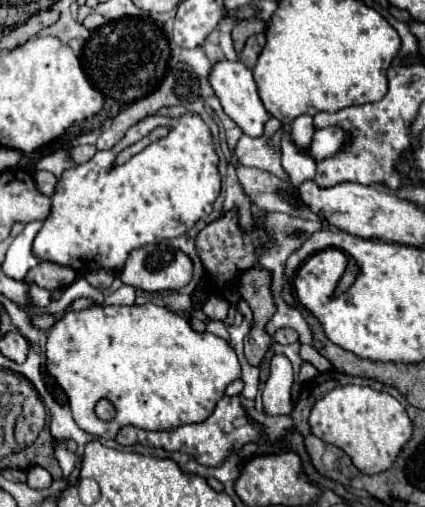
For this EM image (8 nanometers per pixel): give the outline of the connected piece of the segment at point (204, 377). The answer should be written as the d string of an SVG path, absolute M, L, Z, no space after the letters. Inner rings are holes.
M154 303L142 307L88 307L84 311L68 311L48 333L46 357L48 373L56 377L70 399L74 421L86 433L102 439L114 439L124 425L156 431L206 421L216 401L224 397L226 387L240 379L240 363L230 343L208 331L194 331L182 315ZM102 397L110 399L116 407L116 417L112 421L100 421L94 413L94 405Z

